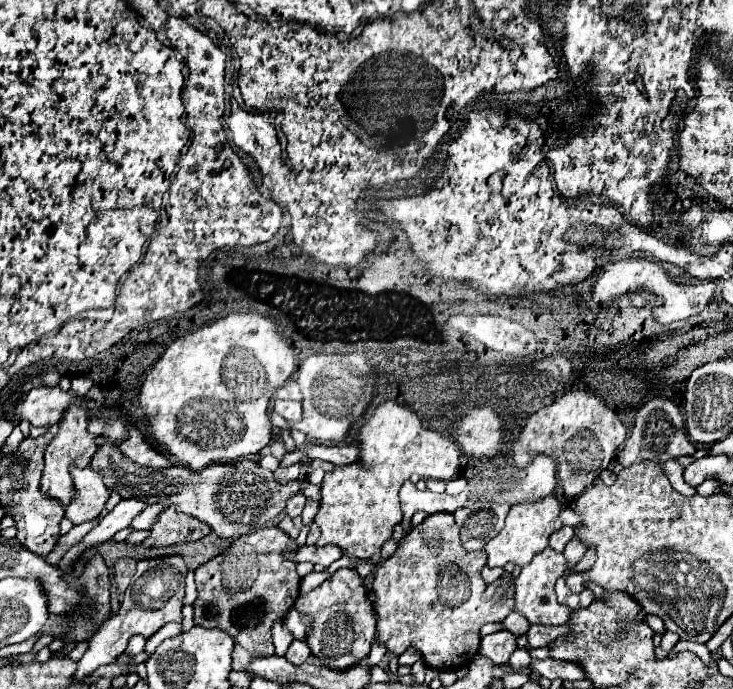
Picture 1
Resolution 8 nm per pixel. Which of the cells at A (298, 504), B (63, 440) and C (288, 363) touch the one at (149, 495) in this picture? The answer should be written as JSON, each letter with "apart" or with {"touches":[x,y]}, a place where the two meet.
{"A":{"touches":[290,498]},"B":{"touches":[94,453]},"C":{"touches":[214,462]}}

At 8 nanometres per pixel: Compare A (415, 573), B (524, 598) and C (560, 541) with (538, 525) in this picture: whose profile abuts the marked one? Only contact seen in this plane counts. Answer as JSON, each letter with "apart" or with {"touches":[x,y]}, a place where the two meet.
{"A":{"touches":[486,556]},"B":{"touches":[533,557]},"C":{"touches":[552,534]}}

